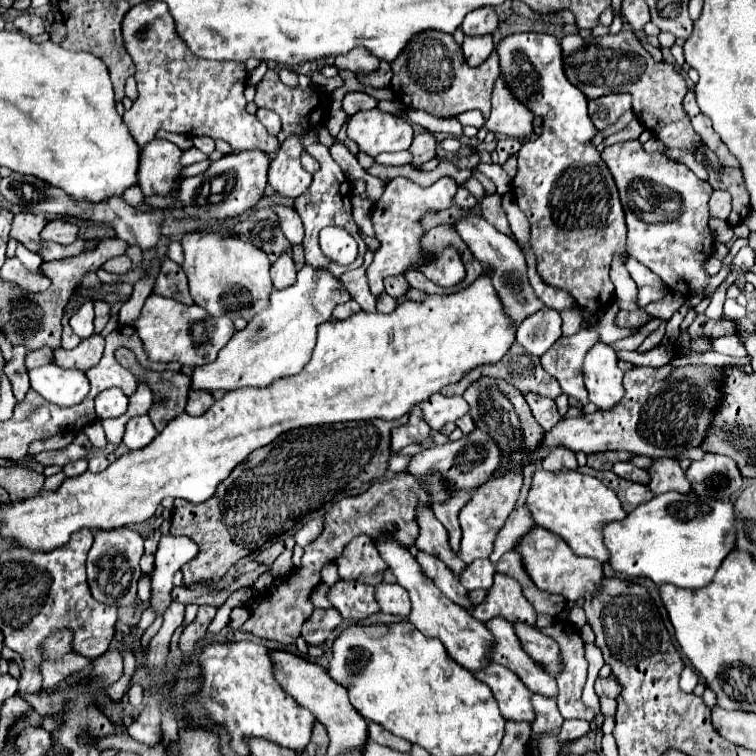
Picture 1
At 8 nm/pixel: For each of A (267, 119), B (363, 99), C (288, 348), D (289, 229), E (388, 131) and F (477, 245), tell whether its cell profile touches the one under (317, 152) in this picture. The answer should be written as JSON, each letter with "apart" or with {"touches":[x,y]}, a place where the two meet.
{"A":"apart","B":"apart","C":{"touches":[324,269]},"D":{"touches":[301,222]},"E":"apart","F":"apart"}

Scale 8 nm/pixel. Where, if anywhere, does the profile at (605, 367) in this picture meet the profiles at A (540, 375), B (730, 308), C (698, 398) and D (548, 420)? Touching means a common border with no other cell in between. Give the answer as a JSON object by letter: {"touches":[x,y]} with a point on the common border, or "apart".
{"A":"apart","B":"apart","C":{"touches":[621,397]},"D":"apart"}

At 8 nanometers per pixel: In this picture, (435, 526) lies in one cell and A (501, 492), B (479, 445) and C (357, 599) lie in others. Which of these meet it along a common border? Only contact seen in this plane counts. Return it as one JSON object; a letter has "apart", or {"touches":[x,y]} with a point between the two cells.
{"A":{"touches":[462,558]},"B":{"touches":[445,529]},"C":"apart"}

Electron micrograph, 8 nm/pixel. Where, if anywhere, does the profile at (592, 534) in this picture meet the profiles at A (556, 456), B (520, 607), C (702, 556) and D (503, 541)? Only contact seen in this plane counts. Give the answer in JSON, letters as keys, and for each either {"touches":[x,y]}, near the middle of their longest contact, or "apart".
{"A":{"touches":[557,471]},"B":"apart","C":{"touches":[602,534]},"D":{"touches":[530,514]}}

